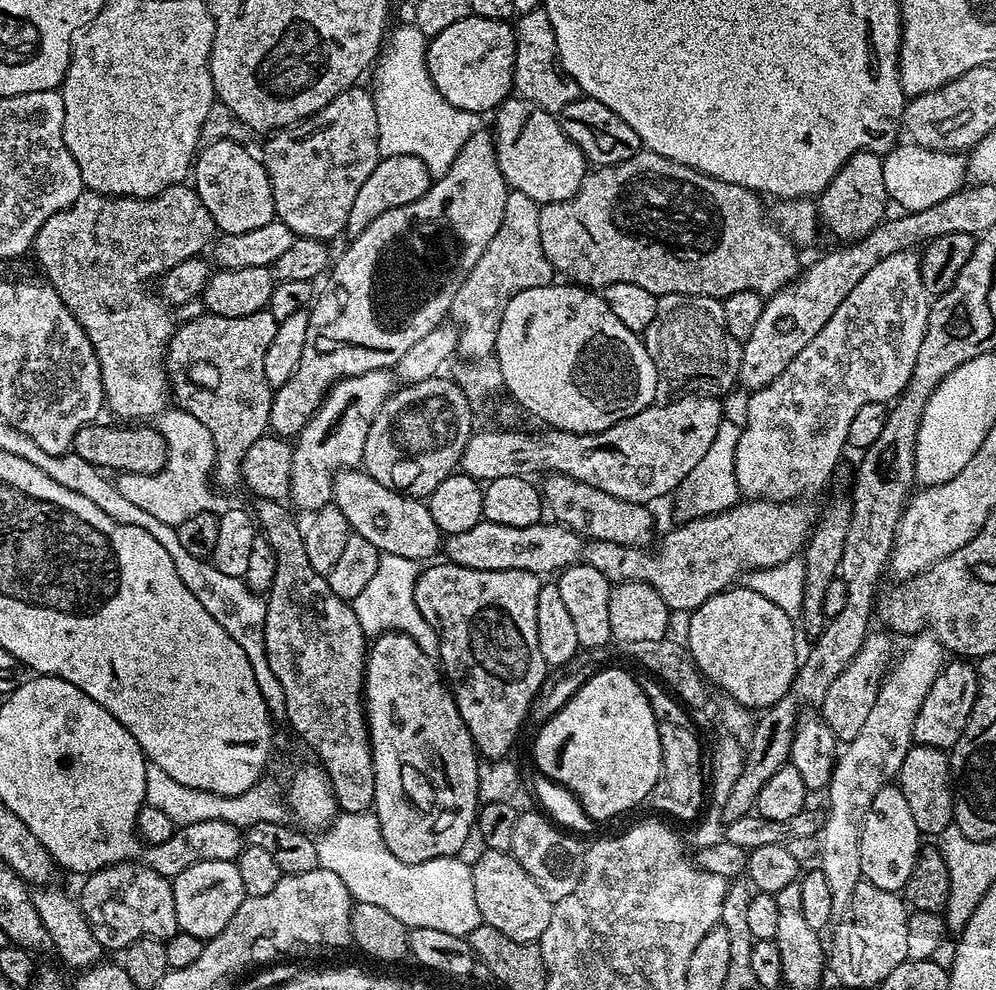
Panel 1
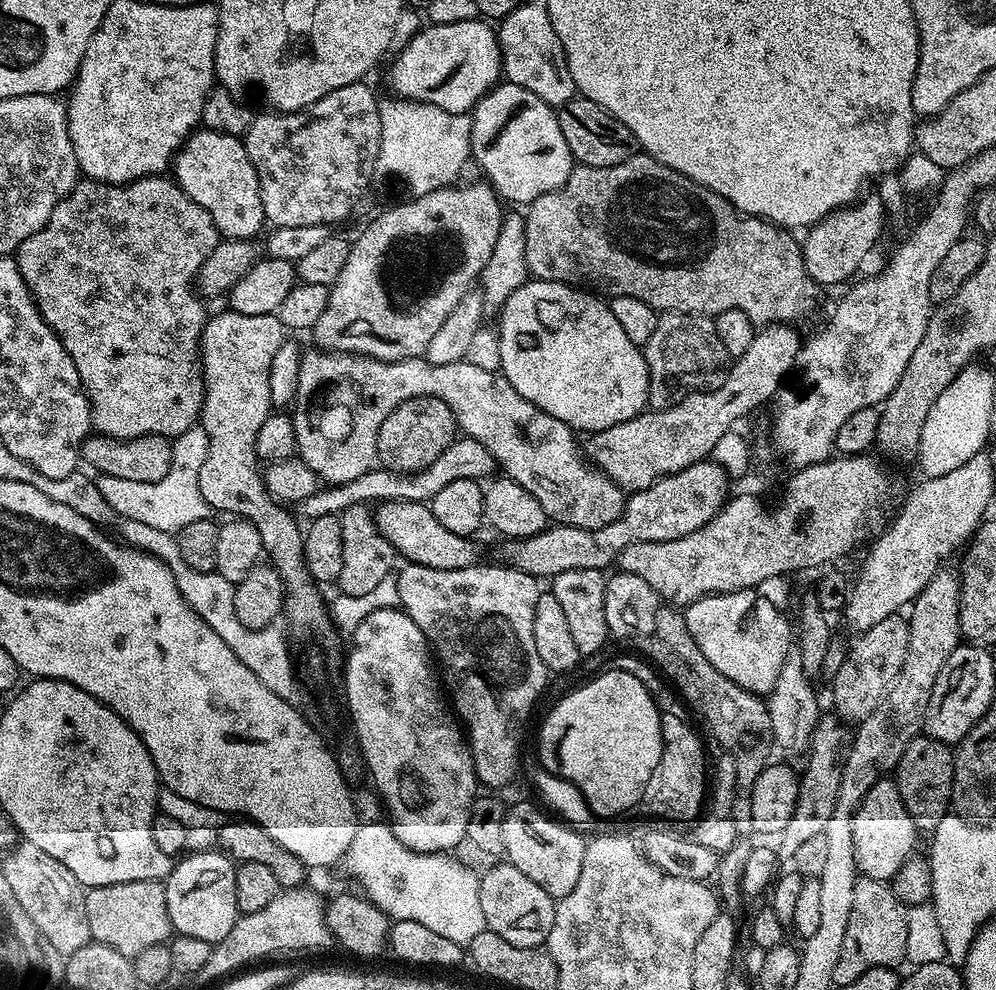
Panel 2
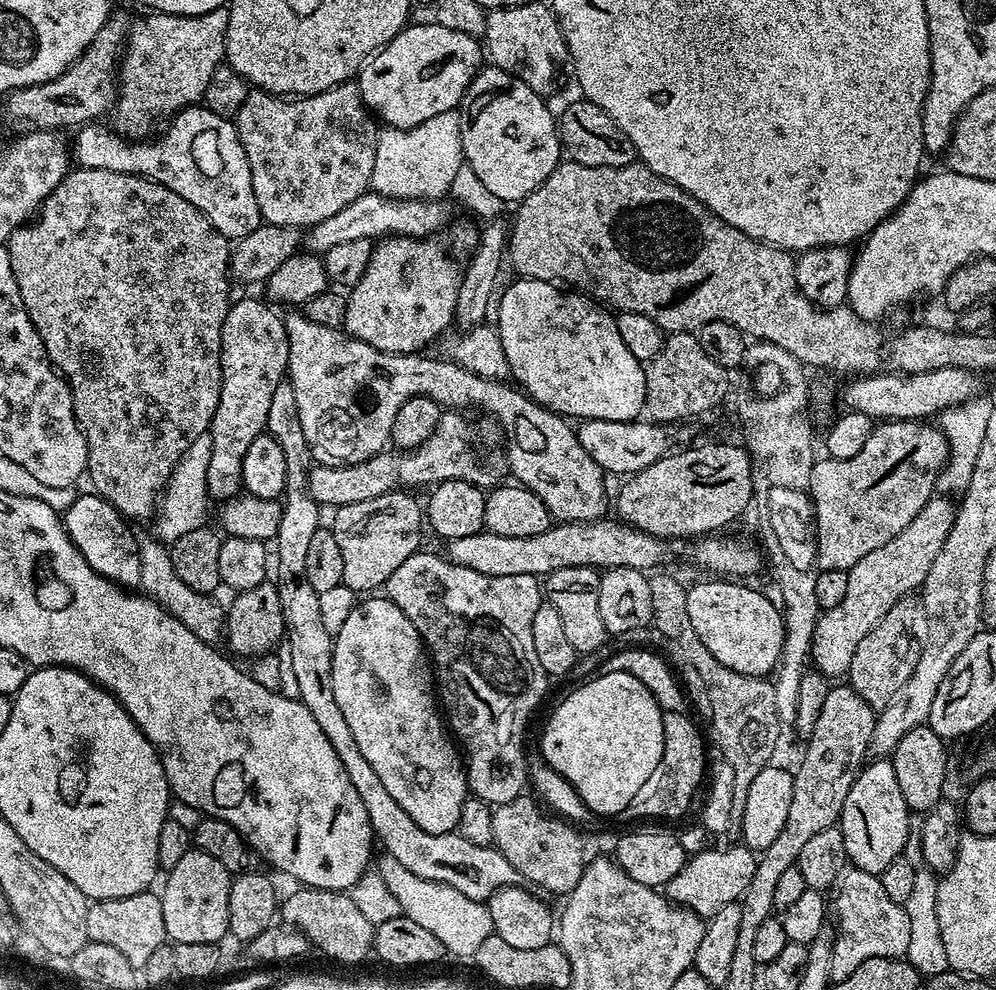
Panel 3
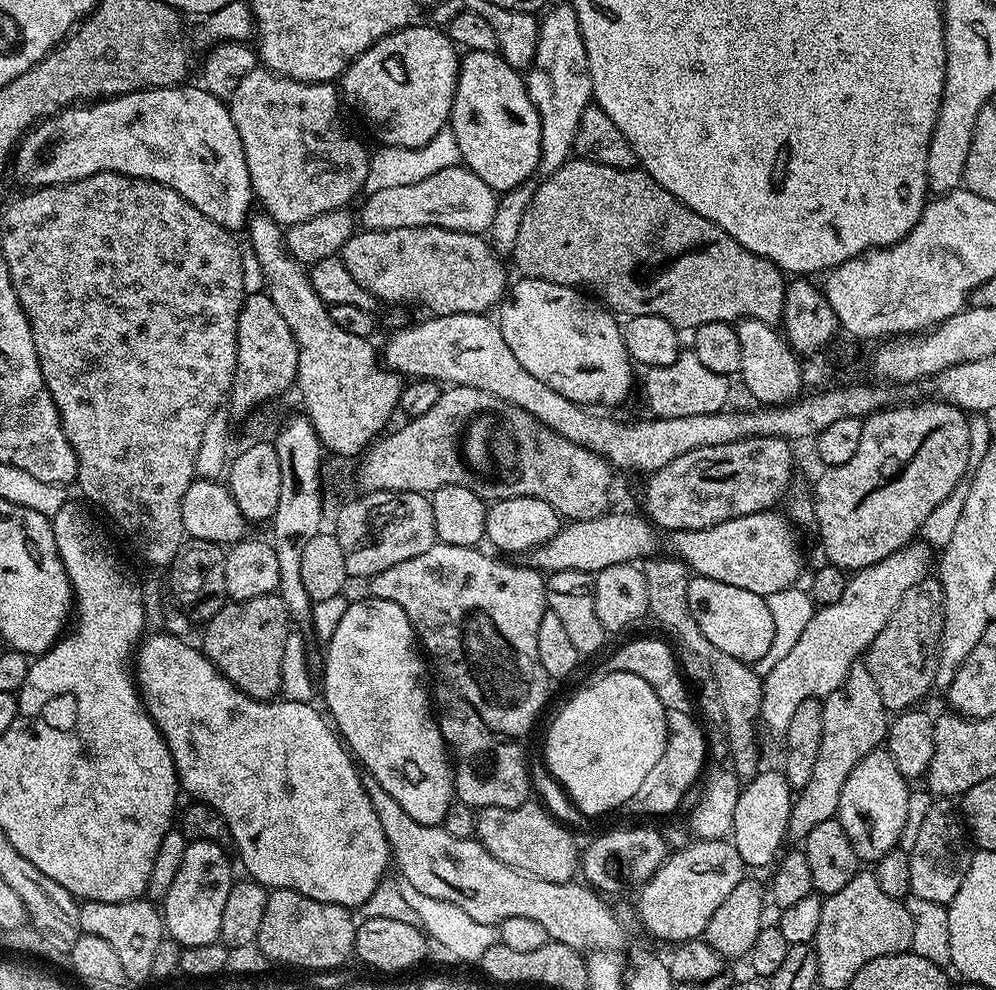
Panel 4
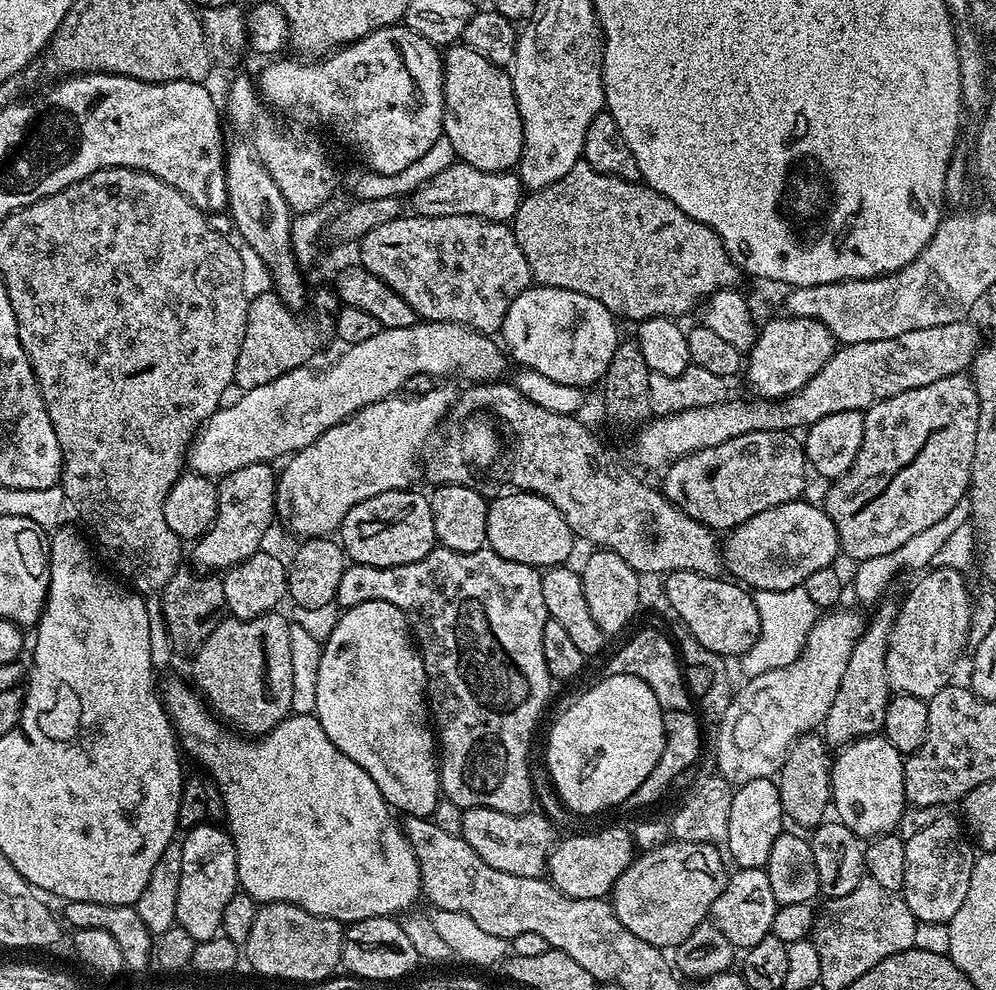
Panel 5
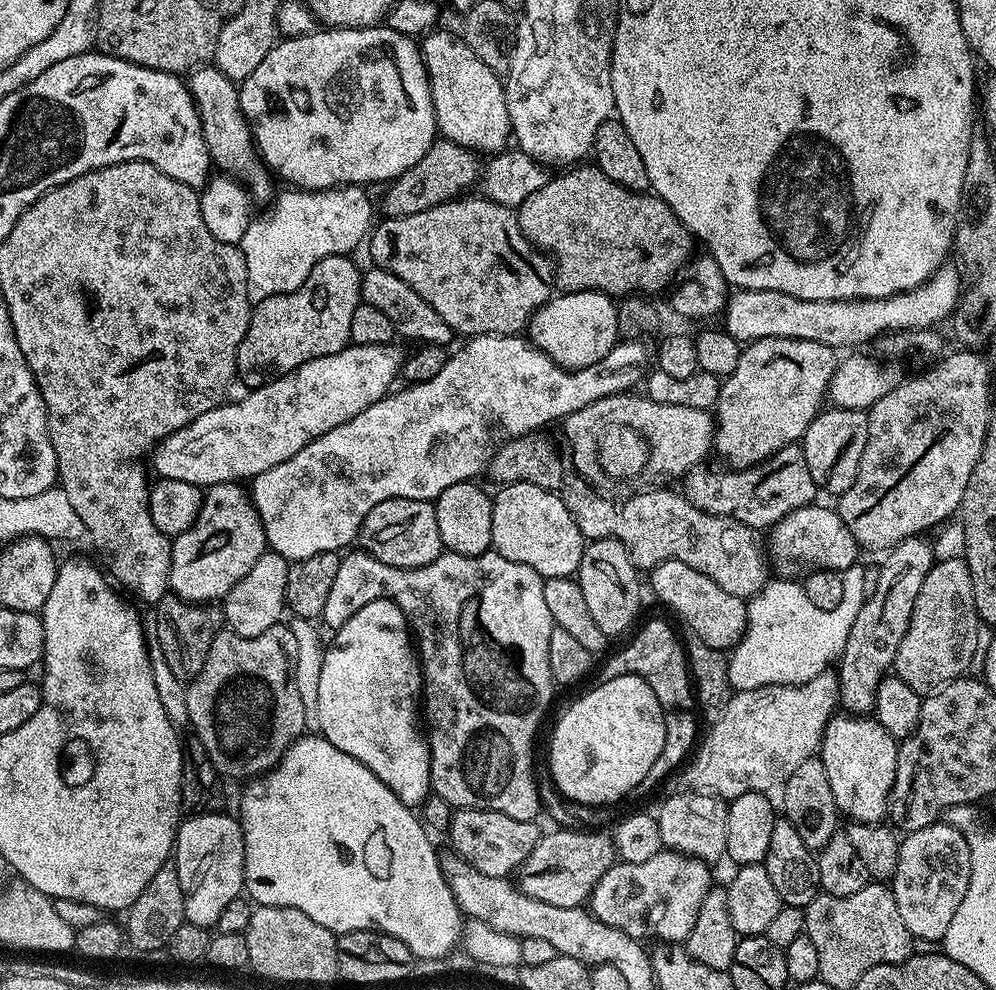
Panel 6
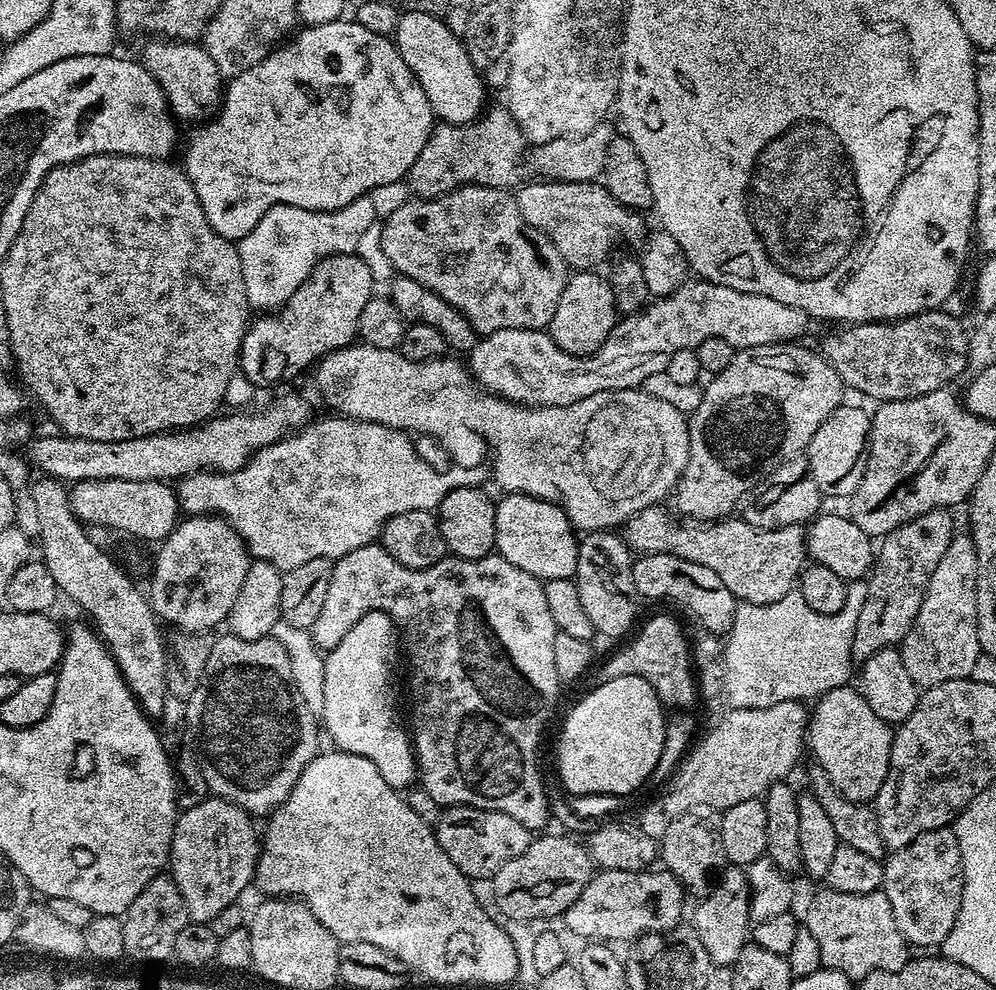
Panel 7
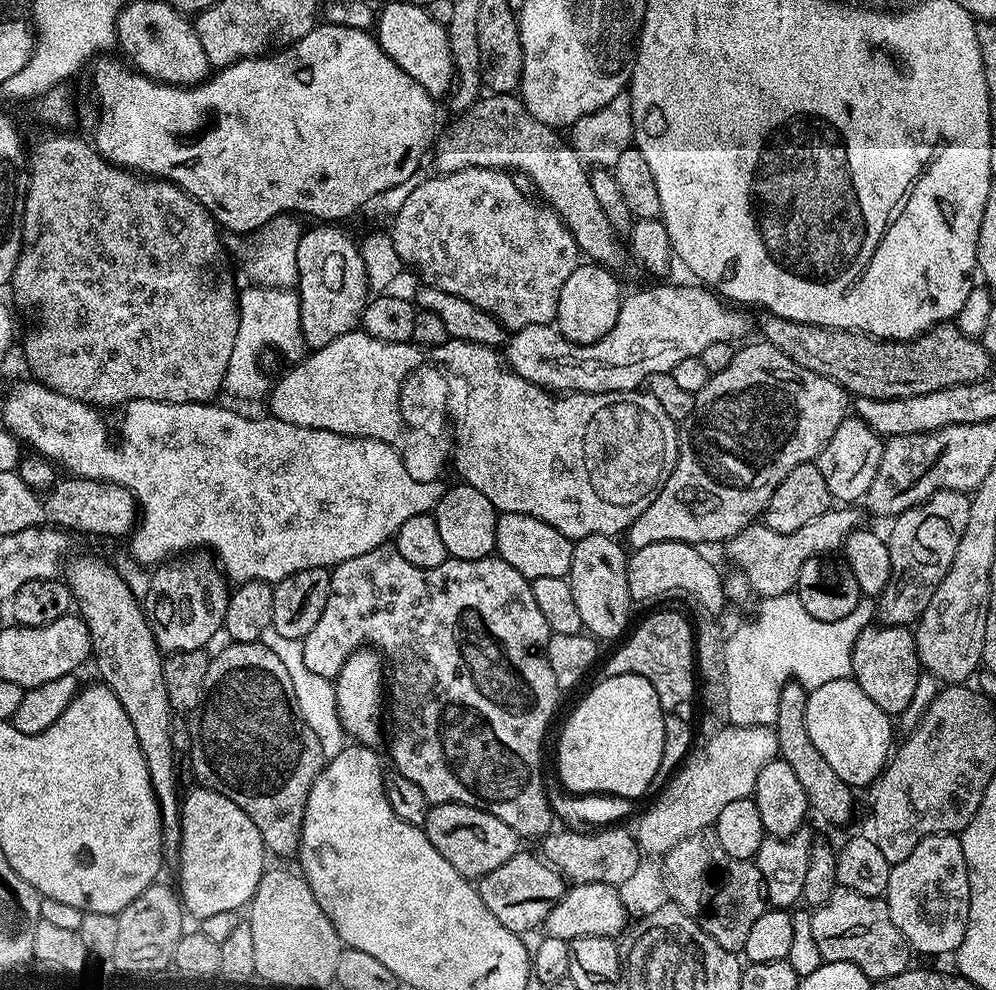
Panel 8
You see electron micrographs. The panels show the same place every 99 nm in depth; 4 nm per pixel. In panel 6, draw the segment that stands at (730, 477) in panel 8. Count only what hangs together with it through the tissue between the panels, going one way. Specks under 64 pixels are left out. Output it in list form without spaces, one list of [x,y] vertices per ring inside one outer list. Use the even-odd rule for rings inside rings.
[[[764,336],[760,340],[751,341],[741,351],[740,357],[738,358],[738,366],[734,366],[734,370],[729,376],[723,377],[720,385],[720,393],[716,399],[716,407],[714,409],[714,452],[717,452],[720,456],[724,456],[725,462],[728,463],[725,465],[729,469],[755,468],[757,464],[773,456],[774,453],[781,452],[787,444],[803,441],[810,422],[814,422],[814,418],[822,410],[822,405],[825,403],[828,394],[830,378],[834,378],[834,370],[836,369],[837,363],[837,353],[830,346],[826,346],[822,342],[810,342],[809,340],[799,340],[798,338],[770,338],[769,336]]]

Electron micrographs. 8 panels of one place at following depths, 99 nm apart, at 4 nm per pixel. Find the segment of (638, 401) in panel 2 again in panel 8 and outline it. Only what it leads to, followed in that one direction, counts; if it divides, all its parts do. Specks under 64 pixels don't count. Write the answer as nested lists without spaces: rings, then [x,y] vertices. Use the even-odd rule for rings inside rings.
[[[595,262],[577,264],[574,274],[566,278],[566,286],[562,286],[562,294],[558,298],[555,327],[567,340],[575,344],[593,344],[610,330],[614,330],[614,322],[618,322],[622,291],[609,269]]]

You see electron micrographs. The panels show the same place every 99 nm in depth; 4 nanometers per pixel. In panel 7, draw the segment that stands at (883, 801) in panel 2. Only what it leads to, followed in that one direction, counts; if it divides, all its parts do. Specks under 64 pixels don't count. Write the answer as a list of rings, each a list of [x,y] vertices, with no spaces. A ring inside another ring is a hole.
[[[845,686],[825,692],[810,712],[807,747],[816,755],[815,763],[830,778],[836,790],[851,800],[875,801],[888,773],[893,729],[874,710],[855,687]]]

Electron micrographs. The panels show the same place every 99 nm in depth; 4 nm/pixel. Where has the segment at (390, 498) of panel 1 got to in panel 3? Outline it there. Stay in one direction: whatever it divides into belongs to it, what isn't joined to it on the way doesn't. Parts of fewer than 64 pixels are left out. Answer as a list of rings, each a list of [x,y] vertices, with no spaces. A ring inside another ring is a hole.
[[[605,518],[602,520],[594,520],[590,524],[569,524],[567,522],[556,522],[553,523],[551,528],[546,529],[542,534],[530,534],[530,538],[506,538],[506,534],[494,534],[493,532],[485,530],[479,532],[478,534],[470,534],[466,538],[454,538],[453,540],[447,541],[446,548],[448,548],[448,552],[446,551],[446,556],[447,559],[452,560],[455,564],[461,564],[462,566],[466,566],[472,570],[478,570],[480,574],[490,574],[494,578],[506,578],[510,574],[530,574],[531,576],[535,576],[537,578],[543,578],[547,576],[549,572],[553,572],[559,568],[565,568],[566,566],[582,566],[583,568],[595,568],[597,570],[607,570],[609,568],[638,568],[641,570],[649,570],[648,568],[654,567],[655,564],[662,563],[668,555],[688,555],[694,563],[698,564],[702,568],[705,568],[705,570],[708,571],[708,574],[715,574],[720,578],[748,578],[744,576],[754,575],[755,572],[760,568],[760,556],[762,560],[761,549],[759,552],[759,550],[756,549],[755,546],[752,545],[748,540],[735,540],[735,538],[732,536],[723,536],[724,535],[720,534],[709,534],[693,539],[691,542],[688,540],[659,540],[657,536],[651,536],[642,530],[638,530],[633,524],[625,524],[616,518]]]

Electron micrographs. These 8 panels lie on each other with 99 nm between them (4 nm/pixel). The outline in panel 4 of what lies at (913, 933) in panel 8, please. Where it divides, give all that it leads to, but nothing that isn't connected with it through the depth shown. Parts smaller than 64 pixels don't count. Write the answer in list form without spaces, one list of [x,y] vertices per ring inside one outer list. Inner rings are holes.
[[[948,798],[933,799],[932,808],[918,833],[918,842],[910,845],[908,852],[911,895],[945,906],[952,901],[954,894],[958,894],[958,886],[962,886],[974,855],[965,822],[961,813],[955,807],[952,809],[952,804]]]

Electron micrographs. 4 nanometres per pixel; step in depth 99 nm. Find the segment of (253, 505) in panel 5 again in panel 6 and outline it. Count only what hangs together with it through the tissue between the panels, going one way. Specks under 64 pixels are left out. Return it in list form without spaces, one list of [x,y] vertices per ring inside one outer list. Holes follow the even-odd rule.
[[[234,480],[213,484],[204,492],[200,513],[198,518],[194,518],[190,530],[178,534],[172,540],[172,561],[168,579],[171,595],[197,606],[208,606],[213,602],[223,601],[224,597],[230,594],[230,590],[234,590],[234,586],[242,582],[250,566],[254,566],[254,562],[262,558],[267,548],[268,539],[264,533],[258,510],[252,504],[249,489],[243,483]]]

